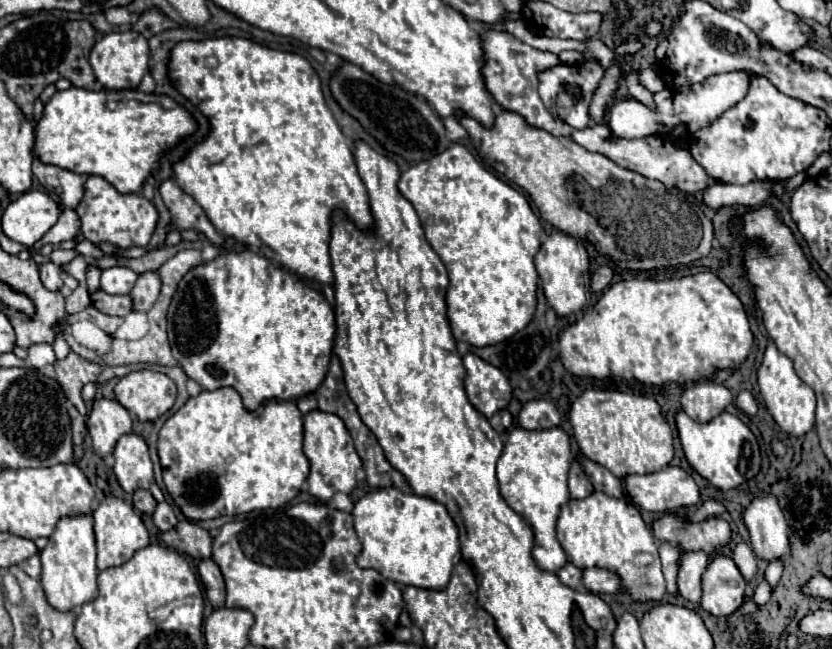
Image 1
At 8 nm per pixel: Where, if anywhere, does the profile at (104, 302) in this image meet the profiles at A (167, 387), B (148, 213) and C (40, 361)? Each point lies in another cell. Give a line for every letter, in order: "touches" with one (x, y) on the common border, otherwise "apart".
A: apart
B: apart
C: apart

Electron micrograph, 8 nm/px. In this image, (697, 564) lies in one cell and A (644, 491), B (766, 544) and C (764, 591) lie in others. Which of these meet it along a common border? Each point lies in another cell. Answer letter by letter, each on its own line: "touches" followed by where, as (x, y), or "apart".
A: apart
B: apart
C: apart

